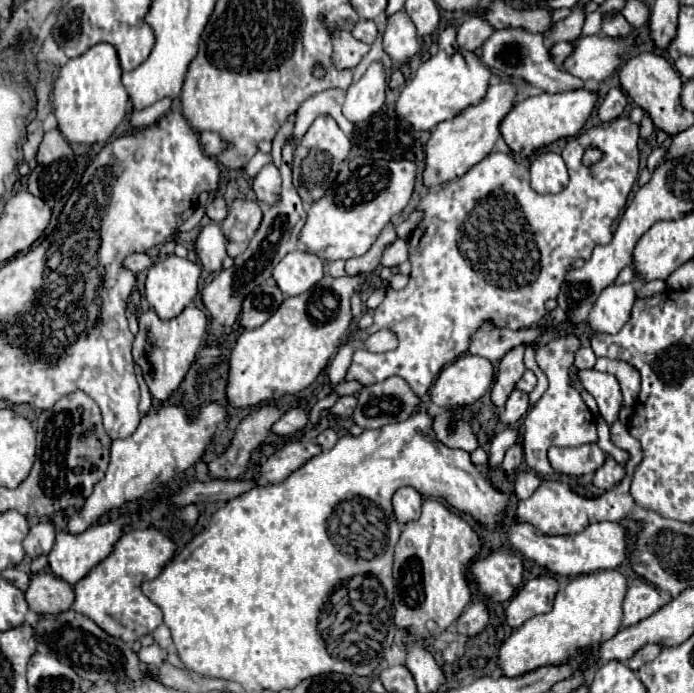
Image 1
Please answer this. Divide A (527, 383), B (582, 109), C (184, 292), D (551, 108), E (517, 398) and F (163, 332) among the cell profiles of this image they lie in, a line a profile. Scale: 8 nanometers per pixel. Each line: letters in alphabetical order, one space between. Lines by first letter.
A
B D
C
E
F

